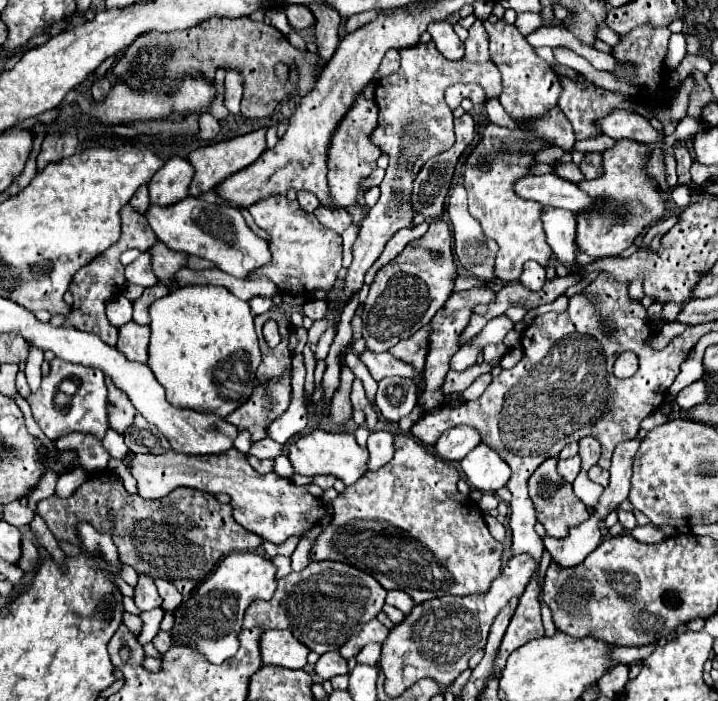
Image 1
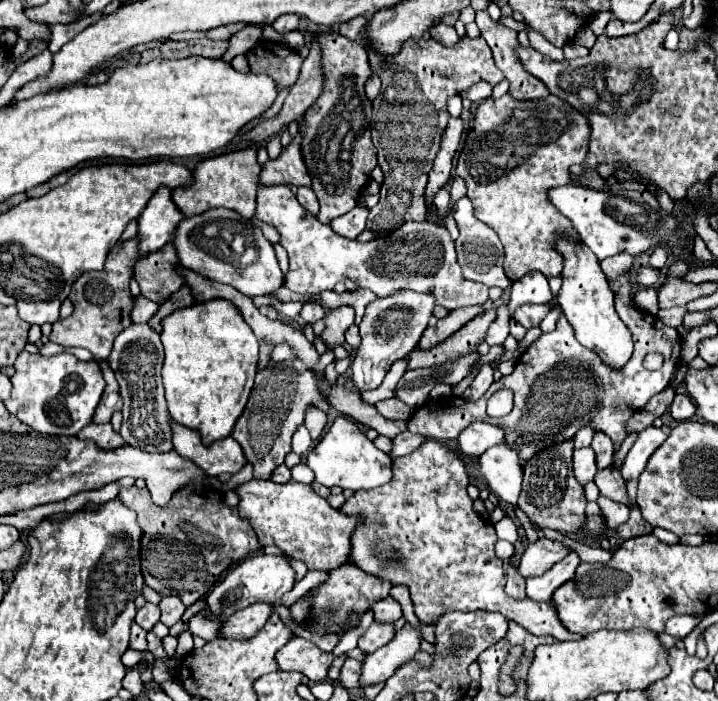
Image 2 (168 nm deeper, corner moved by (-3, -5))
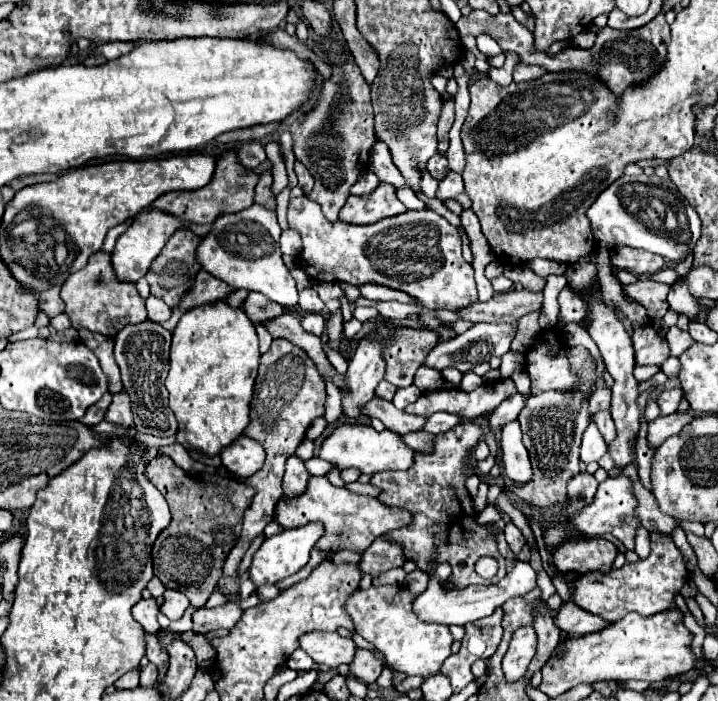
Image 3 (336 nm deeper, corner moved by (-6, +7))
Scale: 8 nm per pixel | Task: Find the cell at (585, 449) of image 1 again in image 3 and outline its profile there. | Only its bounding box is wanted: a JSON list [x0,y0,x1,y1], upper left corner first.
[592,410,616,444]

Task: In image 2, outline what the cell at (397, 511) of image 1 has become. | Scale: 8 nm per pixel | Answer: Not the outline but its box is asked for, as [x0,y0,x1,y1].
[339,440,579,640]

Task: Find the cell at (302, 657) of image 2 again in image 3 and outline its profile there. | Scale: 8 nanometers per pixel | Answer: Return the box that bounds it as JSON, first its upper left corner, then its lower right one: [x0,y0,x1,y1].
[300,632,358,668]

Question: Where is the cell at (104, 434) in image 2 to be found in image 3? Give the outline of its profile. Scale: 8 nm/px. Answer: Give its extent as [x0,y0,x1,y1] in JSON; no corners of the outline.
[106,390,132,428]

